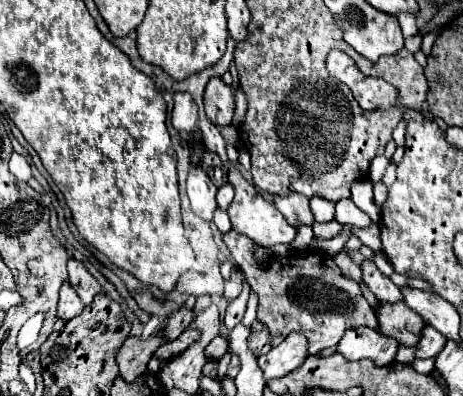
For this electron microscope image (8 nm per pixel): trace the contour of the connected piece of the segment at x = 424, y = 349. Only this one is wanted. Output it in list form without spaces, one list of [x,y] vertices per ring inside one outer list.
[[[426,326],[422,330],[422,334],[420,334],[420,340],[418,340],[416,348],[414,348],[416,358],[432,358],[432,356],[436,356],[442,350],[444,342],[446,342],[446,338],[434,326]]]

